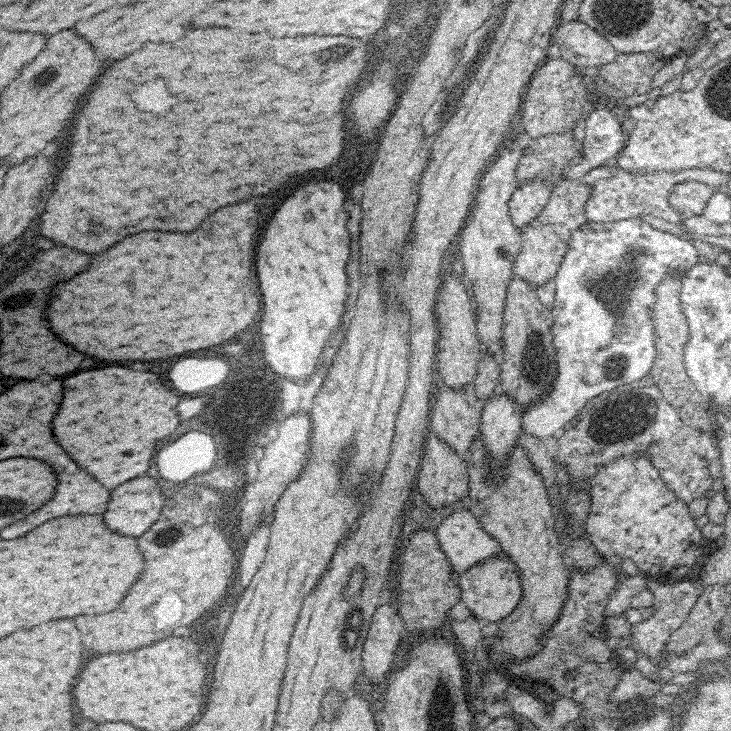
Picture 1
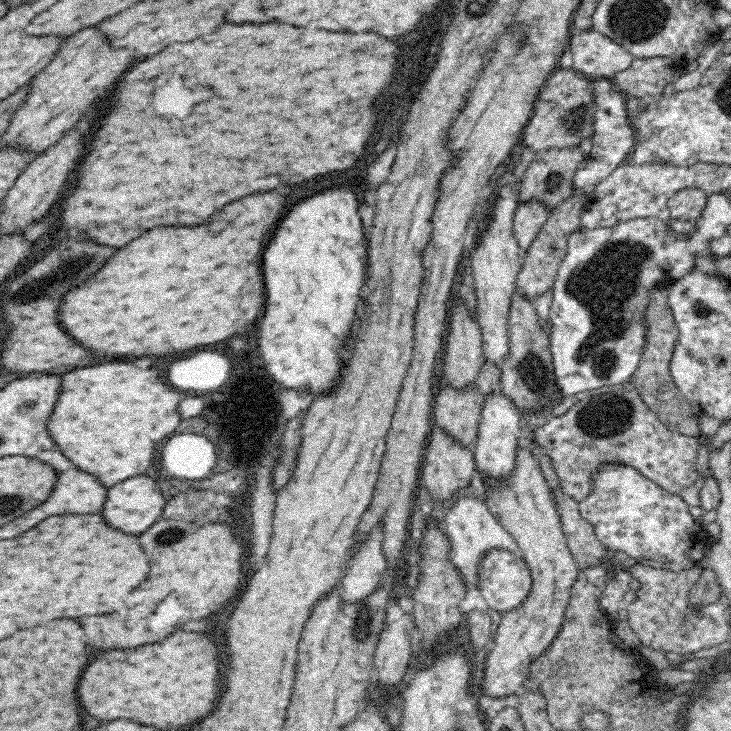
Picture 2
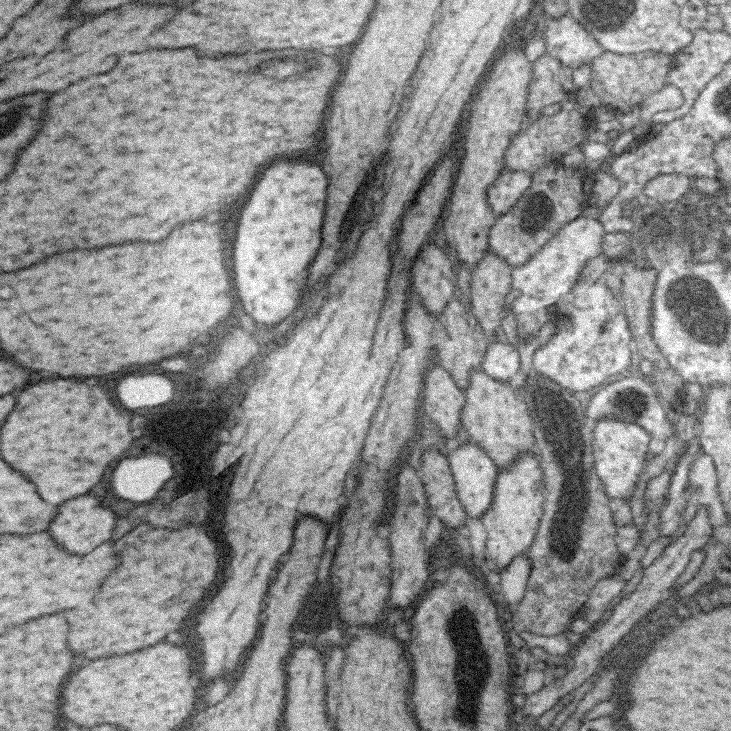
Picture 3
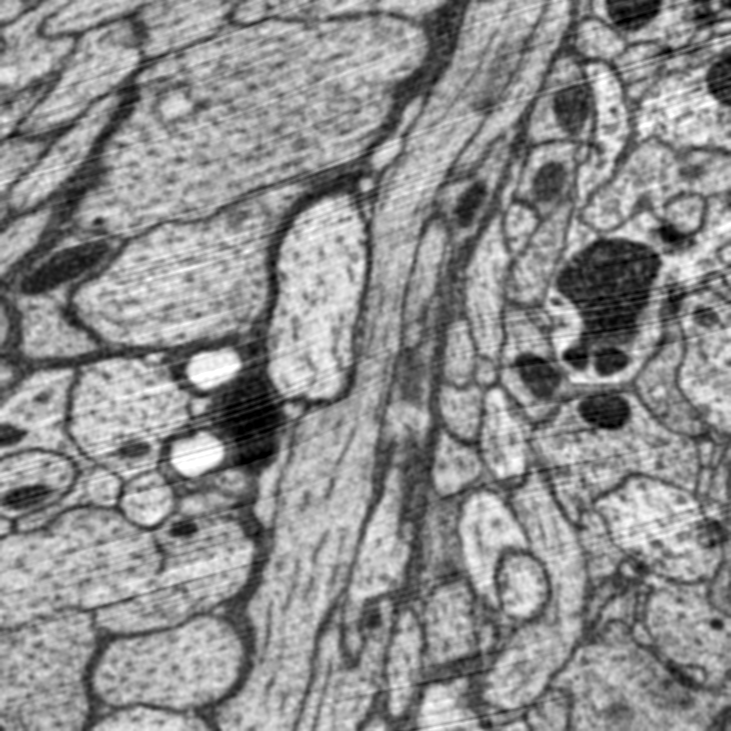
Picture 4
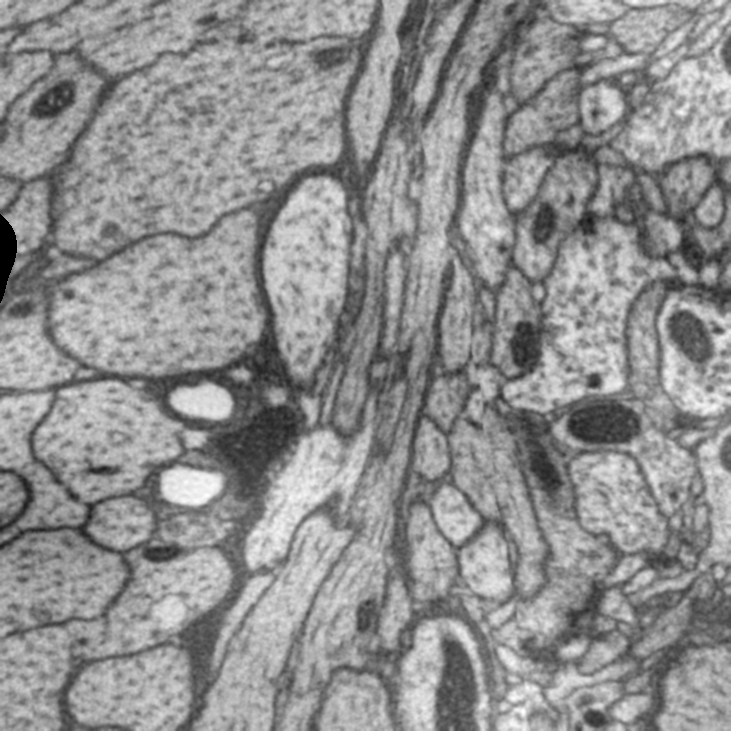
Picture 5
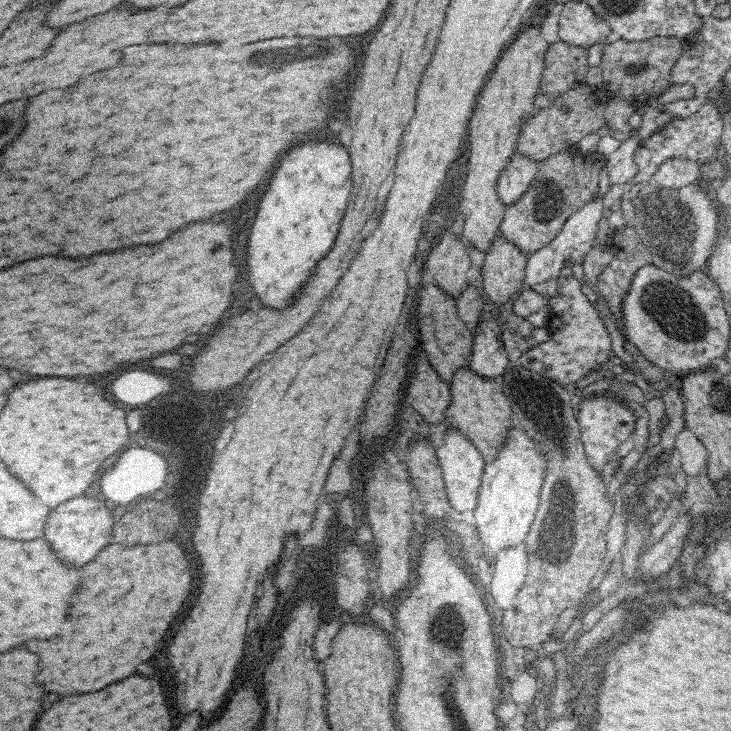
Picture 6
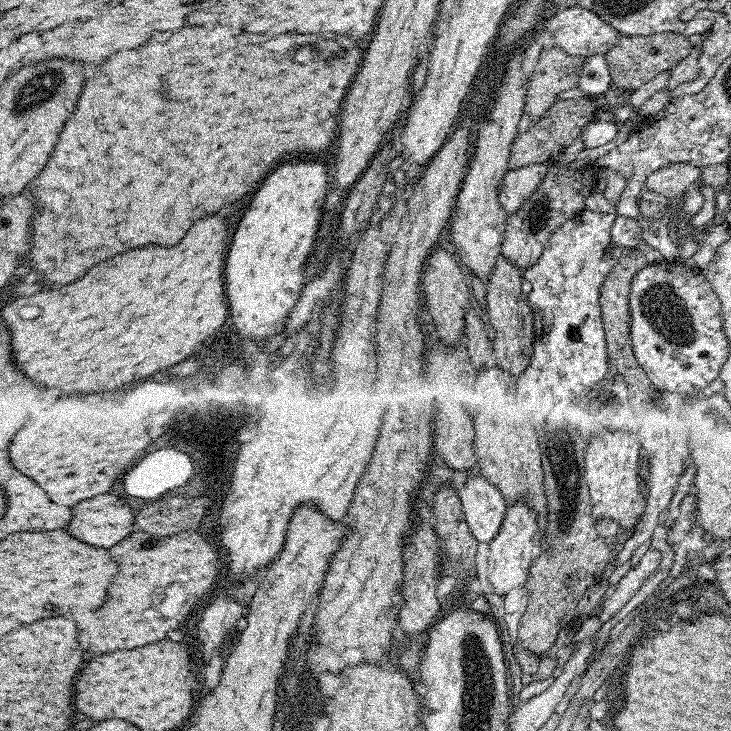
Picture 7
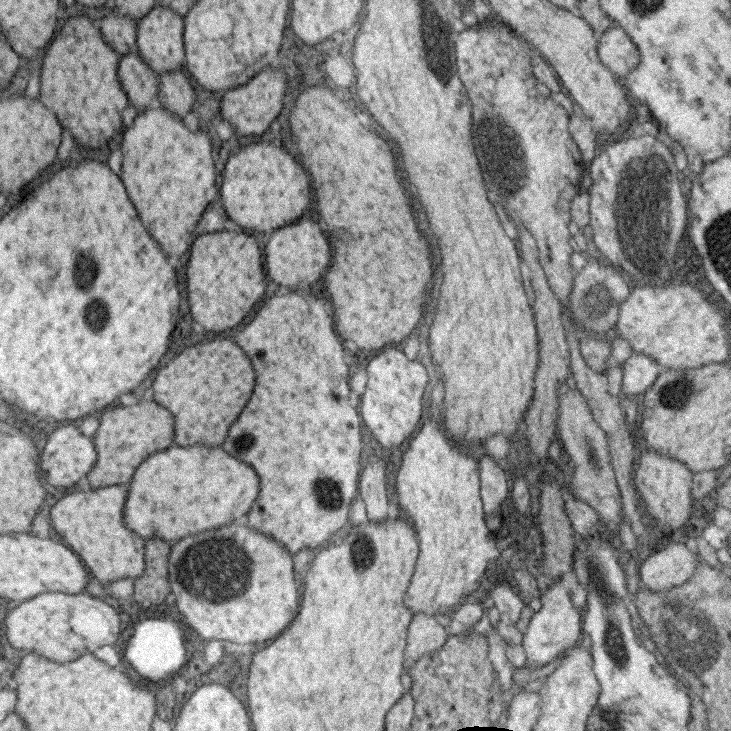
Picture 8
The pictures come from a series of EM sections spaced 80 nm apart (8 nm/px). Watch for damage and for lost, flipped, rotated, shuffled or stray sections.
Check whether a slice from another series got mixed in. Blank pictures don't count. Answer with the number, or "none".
8

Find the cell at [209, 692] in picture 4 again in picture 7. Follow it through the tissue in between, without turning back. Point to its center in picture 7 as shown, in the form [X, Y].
[150, 689]

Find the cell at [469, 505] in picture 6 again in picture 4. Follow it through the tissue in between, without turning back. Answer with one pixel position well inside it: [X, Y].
[487, 526]

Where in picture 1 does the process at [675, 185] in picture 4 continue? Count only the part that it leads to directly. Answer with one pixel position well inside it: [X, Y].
[617, 198]

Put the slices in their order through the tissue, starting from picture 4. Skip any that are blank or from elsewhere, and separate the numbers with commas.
4, 2, 1, 5, 7, 3, 6

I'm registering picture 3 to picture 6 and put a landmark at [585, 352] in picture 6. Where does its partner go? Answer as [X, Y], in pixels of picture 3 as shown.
[598, 350]

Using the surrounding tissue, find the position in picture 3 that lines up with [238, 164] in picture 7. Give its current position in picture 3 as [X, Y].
[230, 171]

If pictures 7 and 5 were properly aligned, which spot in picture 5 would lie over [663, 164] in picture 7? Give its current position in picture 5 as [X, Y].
[676, 151]

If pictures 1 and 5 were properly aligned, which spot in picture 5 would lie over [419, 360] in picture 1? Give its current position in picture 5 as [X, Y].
[423, 363]

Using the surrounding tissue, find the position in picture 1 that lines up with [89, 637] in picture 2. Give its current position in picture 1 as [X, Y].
[93, 636]

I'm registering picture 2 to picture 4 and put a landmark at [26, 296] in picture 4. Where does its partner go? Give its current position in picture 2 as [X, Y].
[31, 302]

